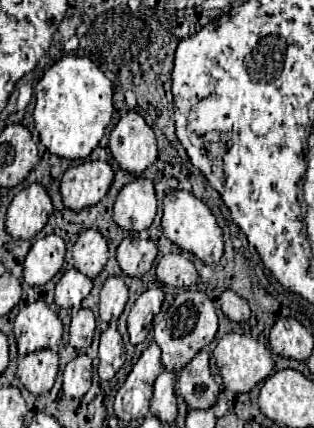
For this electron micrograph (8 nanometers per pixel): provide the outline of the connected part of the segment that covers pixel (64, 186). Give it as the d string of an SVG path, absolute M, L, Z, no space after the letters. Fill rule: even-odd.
M86 160L70 166L60 184L62 202L76 212L86 206L94 206L108 194L112 180L114 170L104 160Z

